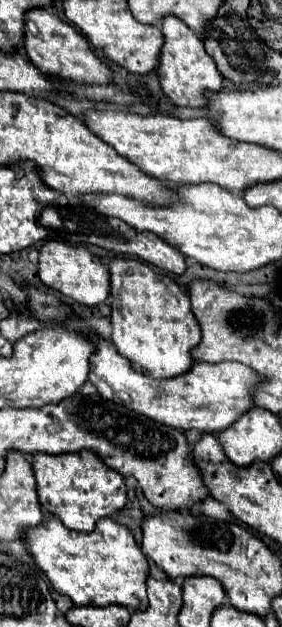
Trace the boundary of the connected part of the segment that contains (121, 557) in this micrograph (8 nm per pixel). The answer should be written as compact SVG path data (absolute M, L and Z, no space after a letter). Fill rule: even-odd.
M45 512L39 526L25 528L21 542L35 564L45 572L51 586L69 596L75 606L121 604L133 610L147 606L147 558L137 546L133 534L111 518L97 520L95 530L85 534L65 528L57 516L49 516L49 512Z

